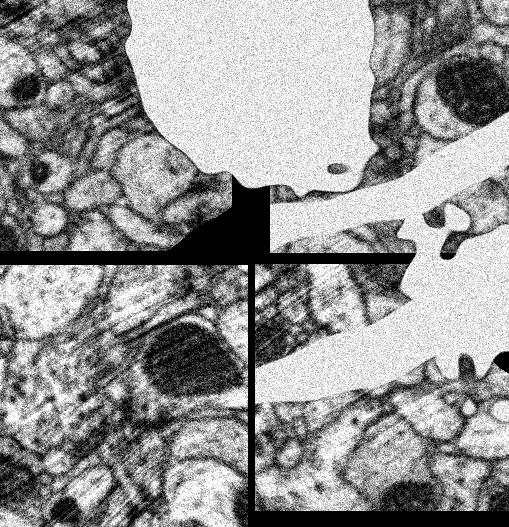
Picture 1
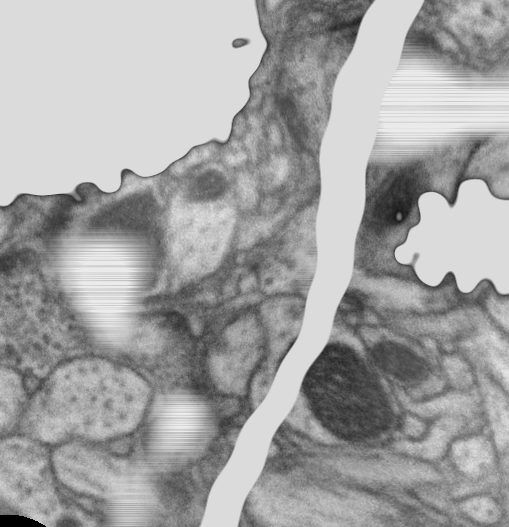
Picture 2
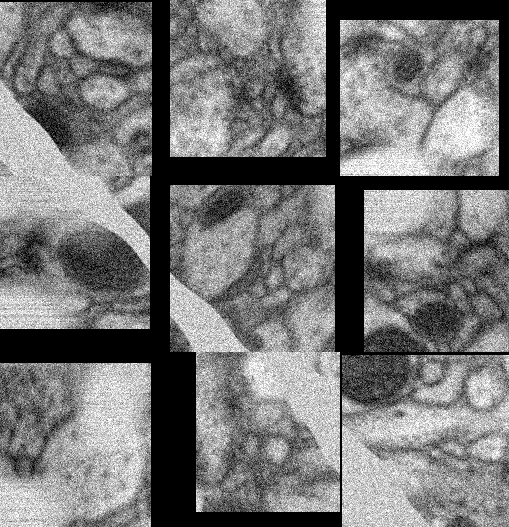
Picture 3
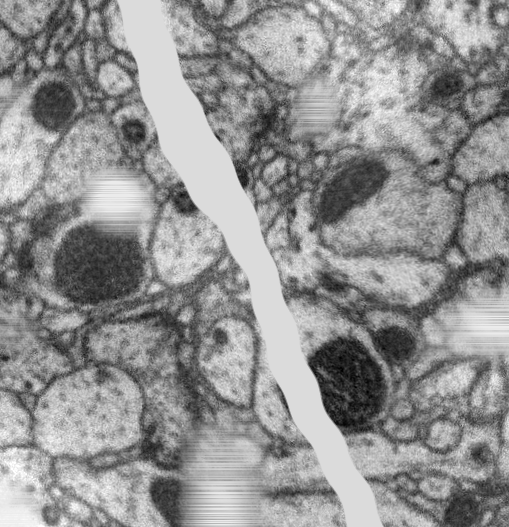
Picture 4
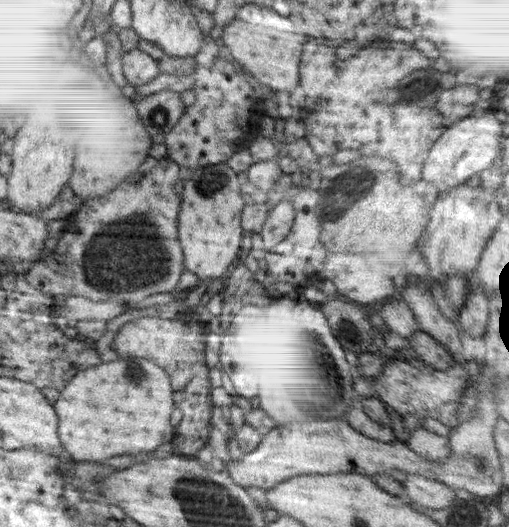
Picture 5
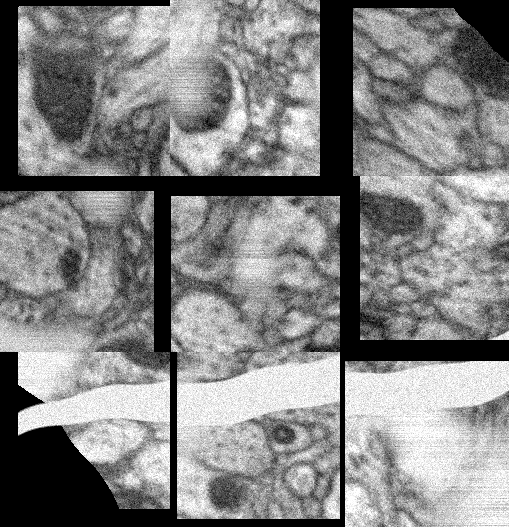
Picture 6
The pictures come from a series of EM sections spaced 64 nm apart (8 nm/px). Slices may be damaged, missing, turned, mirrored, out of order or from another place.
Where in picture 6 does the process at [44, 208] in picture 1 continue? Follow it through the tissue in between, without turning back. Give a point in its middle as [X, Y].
[300, 478]

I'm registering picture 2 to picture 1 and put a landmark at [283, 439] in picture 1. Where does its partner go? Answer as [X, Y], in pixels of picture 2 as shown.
[345, 313]

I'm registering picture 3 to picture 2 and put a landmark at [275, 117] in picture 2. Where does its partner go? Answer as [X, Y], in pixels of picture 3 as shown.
[278, 98]

